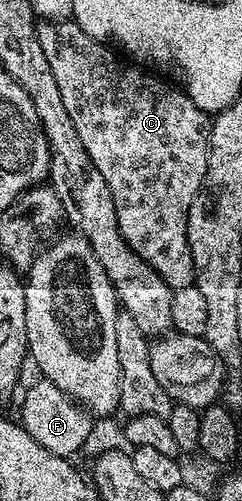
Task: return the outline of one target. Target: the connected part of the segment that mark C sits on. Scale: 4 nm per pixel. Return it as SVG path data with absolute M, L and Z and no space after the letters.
M44 21L36 32L42 53L46 53L46 61L50 61L54 72L58 93L62 93L62 105L70 113L90 161L98 165L98 173L110 185L122 237L173 289L193 286L196 274L194 257L190 257L188 214L206 173L209 116L179 86L171 87L156 76L159 74L149 73L143 66L121 57L109 44L90 37L75 21Z

